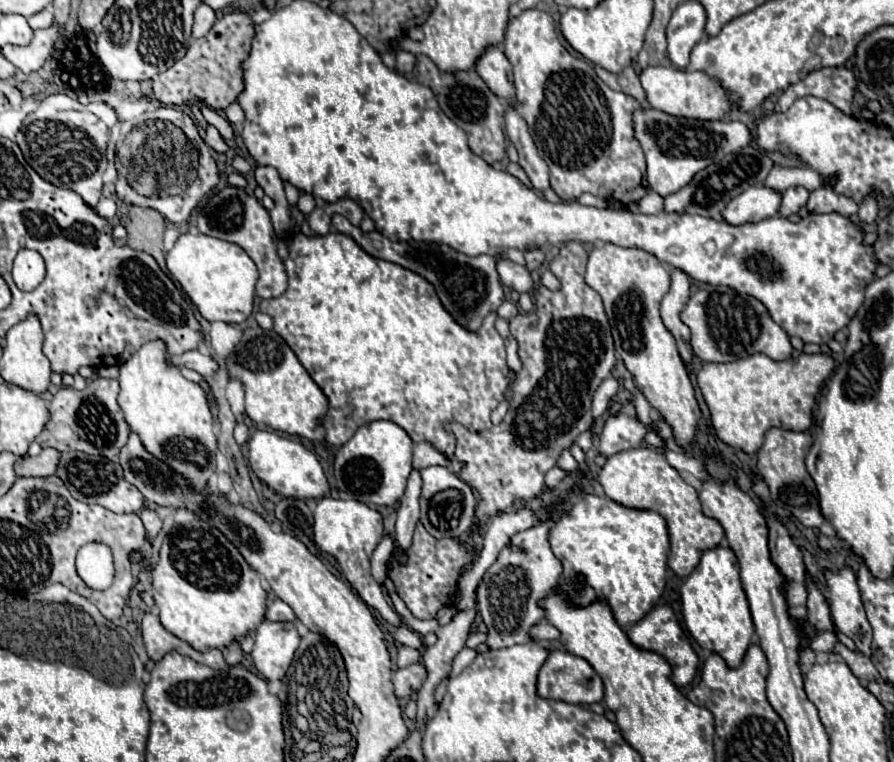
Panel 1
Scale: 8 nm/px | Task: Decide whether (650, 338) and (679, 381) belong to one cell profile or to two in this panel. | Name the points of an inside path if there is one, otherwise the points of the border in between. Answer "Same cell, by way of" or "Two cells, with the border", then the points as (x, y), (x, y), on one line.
Same cell, by way of (664, 361)

